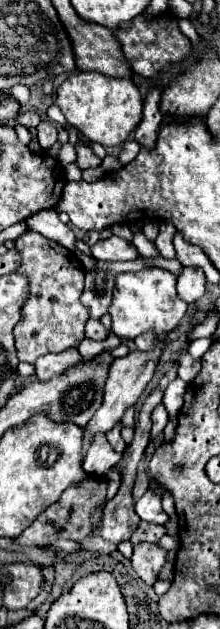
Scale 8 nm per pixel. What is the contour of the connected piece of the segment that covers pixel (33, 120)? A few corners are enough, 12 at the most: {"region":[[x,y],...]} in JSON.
{"region":[[32,110],[20,112],[16,122],[34,128],[38,126],[40,118]]}

